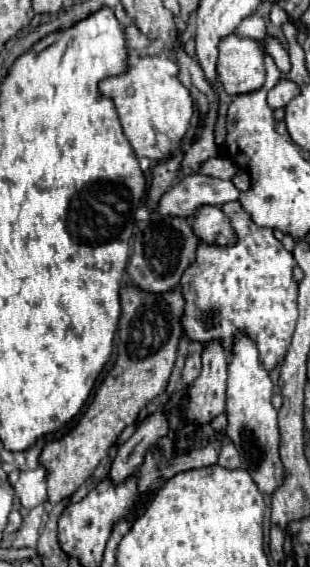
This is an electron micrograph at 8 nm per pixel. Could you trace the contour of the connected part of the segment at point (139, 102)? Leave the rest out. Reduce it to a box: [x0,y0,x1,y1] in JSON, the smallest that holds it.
[99,57,193,161]

